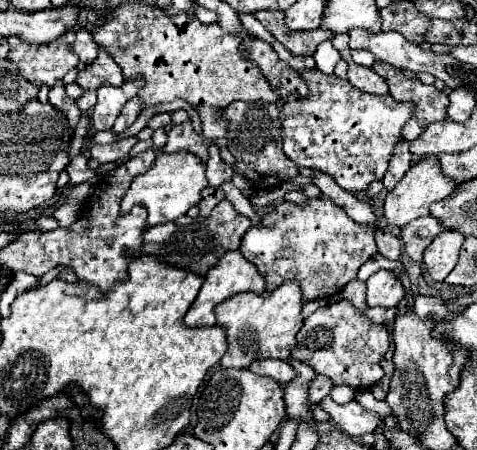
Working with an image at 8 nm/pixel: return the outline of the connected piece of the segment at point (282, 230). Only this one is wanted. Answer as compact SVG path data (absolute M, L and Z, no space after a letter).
M327 196L311 198L307 208L283 202L259 226L251 226L241 238L239 252L255 264L265 278L265 292L277 290L281 284L295 280L301 288L303 304L329 298L343 290L347 282L357 278L357 270L377 254L375 228L355 224L343 208L335 206Z

